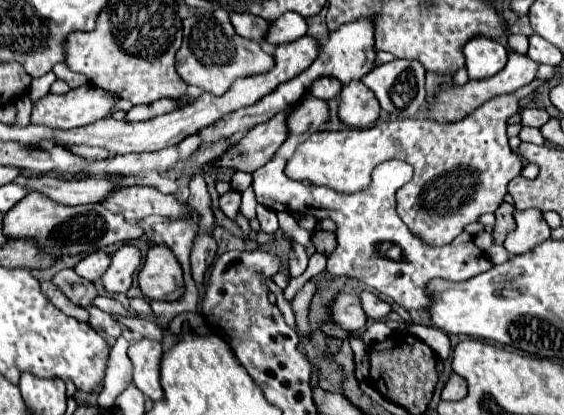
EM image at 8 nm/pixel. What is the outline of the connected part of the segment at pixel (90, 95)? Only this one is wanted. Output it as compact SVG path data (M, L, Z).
M84 85L78 89L70 89L64 95L54 95L48 93L42 99L38 99L34 103L34 111L32 111L32 123L34 125L46 125L50 129L72 129L72 127L82 127L88 123L94 123L98 119L104 119L110 115L112 105L116 103L116 97L100 87L94 85Z

